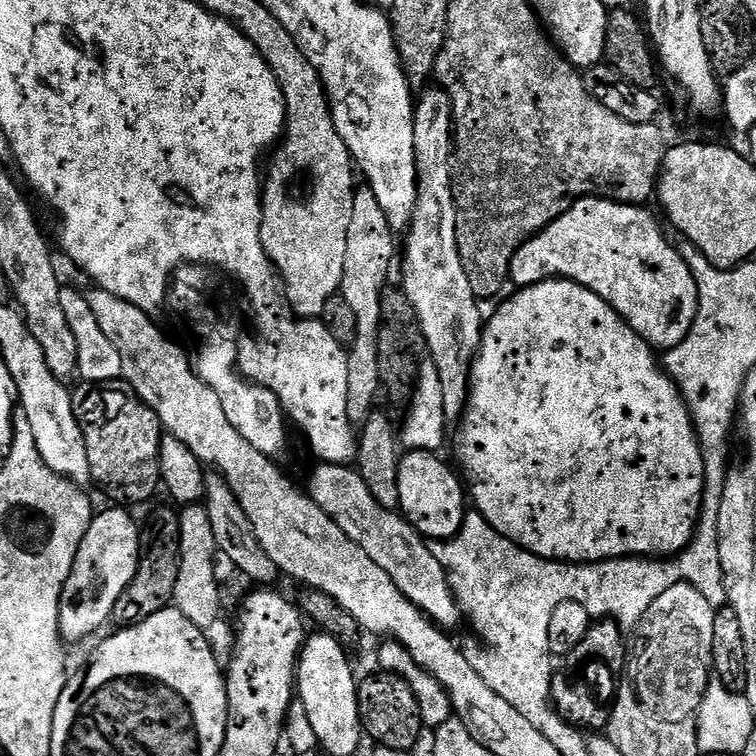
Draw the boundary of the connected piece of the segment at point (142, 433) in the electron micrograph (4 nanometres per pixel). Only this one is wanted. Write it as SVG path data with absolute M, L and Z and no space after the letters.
M121 378L119 380L111 380L110 382L94 382L93 384L87 382L77 383L77 388L74 388L72 392L72 405L74 406L74 414L78 418L80 423L80 429L82 434L86 438L86 454L90 458L90 470L92 471L92 484L95 487L100 487L106 495L109 496L109 501L112 502L123 502L125 505L128 504L140 504L143 500L148 500L156 492L156 487L161 487L162 481L160 478L160 442L162 439L162 425L160 419L154 414L154 410L150 410L150 406L146 406L136 396L135 390L130 387L128 381Z

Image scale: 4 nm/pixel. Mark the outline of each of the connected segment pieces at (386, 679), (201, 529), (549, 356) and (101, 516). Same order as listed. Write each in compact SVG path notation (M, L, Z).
M376 670L373 676L368 676L359 681L356 697L360 703L360 722L363 731L379 747L390 750L402 750L406 754L411 753L411 748L420 740L420 728L422 721L418 702L410 690L410 686L404 681L403 676L396 676L392 672Z
M203 503L181 507L180 514L180 565L178 582L174 582L172 595L174 607L194 626L211 630L220 616L220 584L216 581L216 556L218 549L214 538L214 526L210 526L210 514Z
M559 278L543 280L540 284L521 288L513 291L513 293L513 296L489 320L487 317L486 323L483 325L480 346L476 350L476 357L472 362L472 372L468 382L468 402L464 406L464 415L458 424L460 433L456 436L456 460L460 463L461 469L459 468L459 471L462 473L467 495L470 497L471 503L472 500L476 503L473 504L475 511L480 512L482 518L486 518L486 522L490 522L490 526L494 526L494 530L498 530L498 534L510 538L510 542L514 542L519 548L525 548L527 552L532 552L535 556L541 556L547 560L558 560L565 564L597 564L603 560L620 560L624 556L668 558L673 554L683 552L688 543L692 541L692 534L700 519L700 509L704 502L704 459L702 458L700 443L696 437L696 428L692 424L692 415L688 412L686 402L680 396L679 390L672 383L672 379L667 372L658 363L657 357L656 360L652 357L654 355L653 349L609 304L602 302L602 298L598 298L598 294L586 290L580 284L575 284L573 280Z
M108 506L105 512L97 511L93 515L90 526L86 530L86 538L82 538L82 546L74 558L74 566L70 570L70 578L66 578L66 586L62 590L60 599L60 639L65 642L71 640L84 640L87 636L92 636L105 623L111 621L112 611L122 598L122 590L130 586L134 574L138 570L140 561L140 533L141 525L136 525L132 521L132 516L120 506Z

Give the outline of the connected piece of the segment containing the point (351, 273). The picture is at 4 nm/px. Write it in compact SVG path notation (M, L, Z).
M360 186L353 191L352 209L350 210L350 230L346 230L346 266L342 266L342 282L339 295L346 298L346 303L354 310L354 318L358 322L358 334L354 342L347 349L348 369L346 370L346 414L354 426L363 426L377 407L376 395L381 395L382 385L378 374L378 330L380 329L380 315L382 314L382 293L389 283L388 271L392 268L392 259L397 259L397 237L392 231L390 222L378 206L378 198L374 198L374 190L367 186Z

